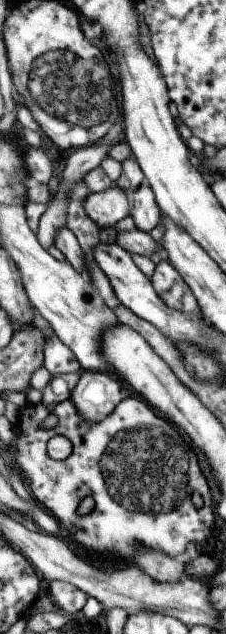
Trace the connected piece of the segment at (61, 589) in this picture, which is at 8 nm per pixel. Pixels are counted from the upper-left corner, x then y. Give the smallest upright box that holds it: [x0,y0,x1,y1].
[47,580,89,616]

